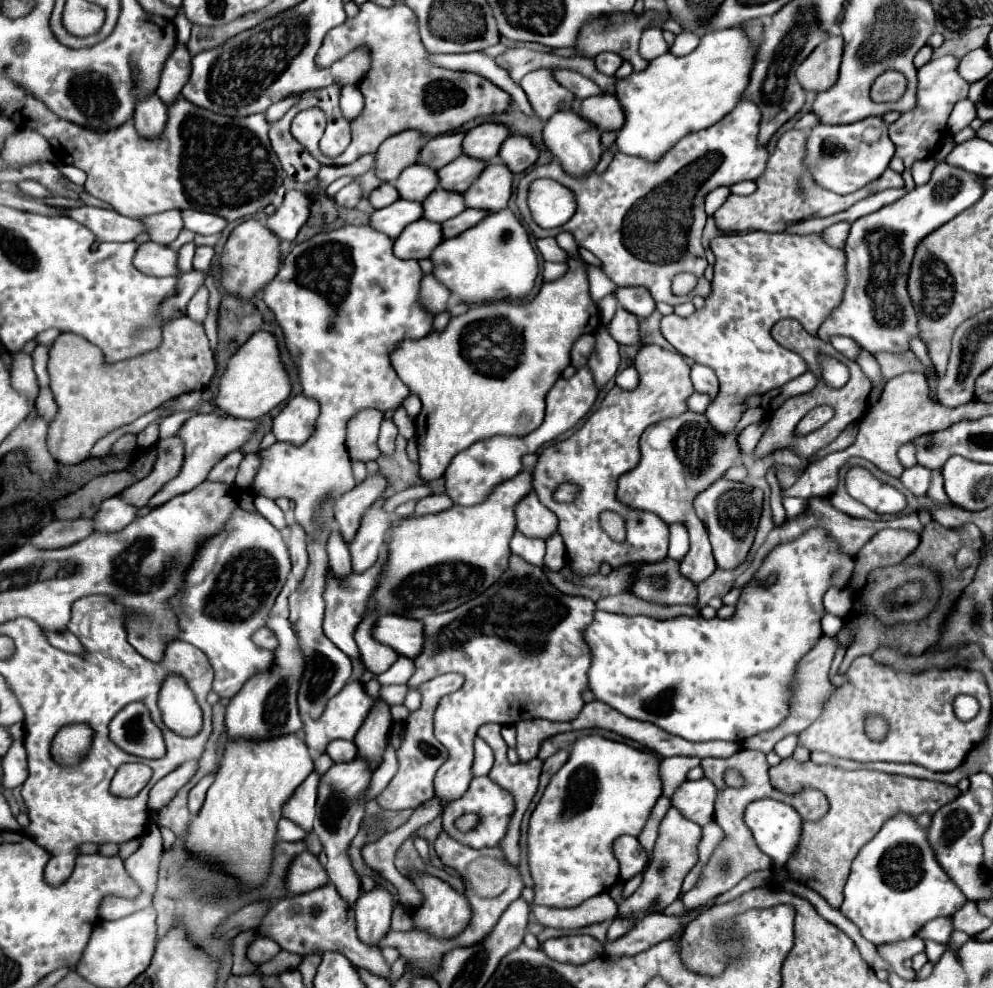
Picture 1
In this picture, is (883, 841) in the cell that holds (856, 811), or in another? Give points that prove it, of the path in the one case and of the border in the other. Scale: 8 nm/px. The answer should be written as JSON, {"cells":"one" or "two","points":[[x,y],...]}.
{"cells":"two","points":[[840,908],[844,900],[844,887],[850,875],[852,862],[859,854],[859,851],[895,815],[905,814],[916,818]]}

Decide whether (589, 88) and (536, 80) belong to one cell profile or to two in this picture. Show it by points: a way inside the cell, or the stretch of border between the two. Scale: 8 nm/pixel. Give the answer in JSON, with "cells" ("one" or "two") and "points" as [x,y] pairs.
{"cells":"two","points":[[552,70],[555,79],[561,85],[563,85],[563,87],[569,89],[571,93],[574,93],[577,96],[578,101]]}

